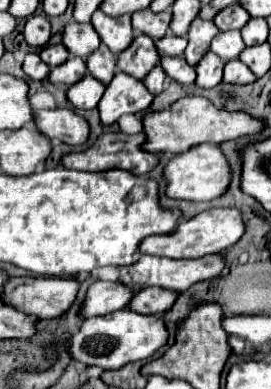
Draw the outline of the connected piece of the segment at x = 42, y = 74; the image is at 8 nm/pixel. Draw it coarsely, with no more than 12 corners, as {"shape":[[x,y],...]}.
{"shape":[[37,53],[25,57],[23,71],[31,79],[47,79],[51,69]]}

